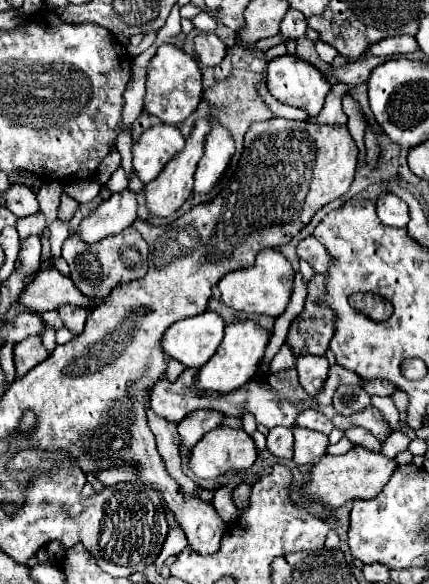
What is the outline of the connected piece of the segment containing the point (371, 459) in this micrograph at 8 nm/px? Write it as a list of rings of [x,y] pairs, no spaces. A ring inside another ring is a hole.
[[[355,446],[343,456],[325,454],[309,470],[309,482],[305,486],[305,494],[309,500],[321,502],[325,508],[341,508],[349,500],[371,500],[381,492],[385,482],[389,482],[395,468],[397,468],[395,460],[375,454],[363,446]]]

